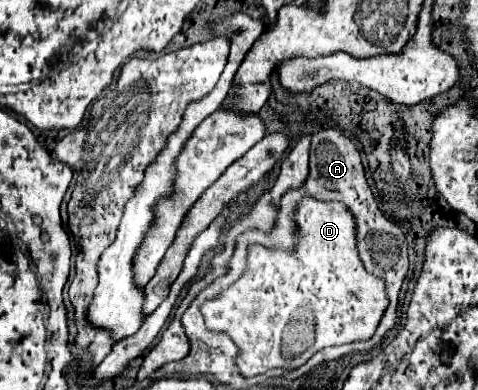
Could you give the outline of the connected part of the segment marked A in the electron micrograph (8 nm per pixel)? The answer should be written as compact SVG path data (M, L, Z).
M323 128L319 132L313 134L311 138L311 160L309 160L309 176L305 180L305 184L297 190L287 190L281 200L279 200L279 208L277 208L277 218L273 224L271 232L257 232L257 230L247 230L243 232L237 242L235 242L235 252L227 264L227 274L233 280L237 280L237 276L241 276L241 272L245 272L245 244L249 242L257 242L257 244L285 244L287 248L293 248L293 240L297 240L297 232L293 232L293 220L289 220L289 212L293 212L293 204L297 200L301 200L301 196L317 196L321 200L341 200L349 206L349 210L357 216L357 250L359 256L365 264L365 268L381 268L381 260L389 260L389 268L385 268L385 276L381 276L387 282L387 294L389 294L389 308L375 332L375 336L367 342L357 342L353 344L353 348L349 348L349 352L359 350L359 352L367 352L371 350L383 336L387 330L391 330L395 326L395 310L397 310L397 296L401 290L401 284L407 276L409 270L409 258L407 258L407 240L403 230L391 222L383 210L377 206L377 200L373 198L373 192L367 184L367 176L365 176L365 168L361 162L361 152L359 148L353 144L351 138L347 138L341 130L337 128Z

